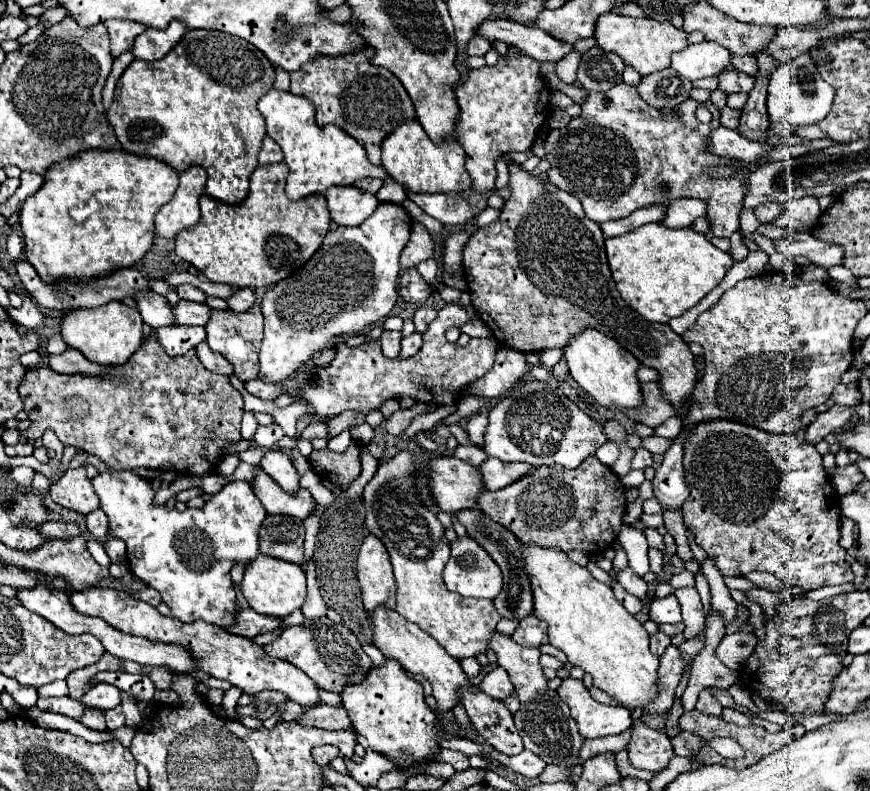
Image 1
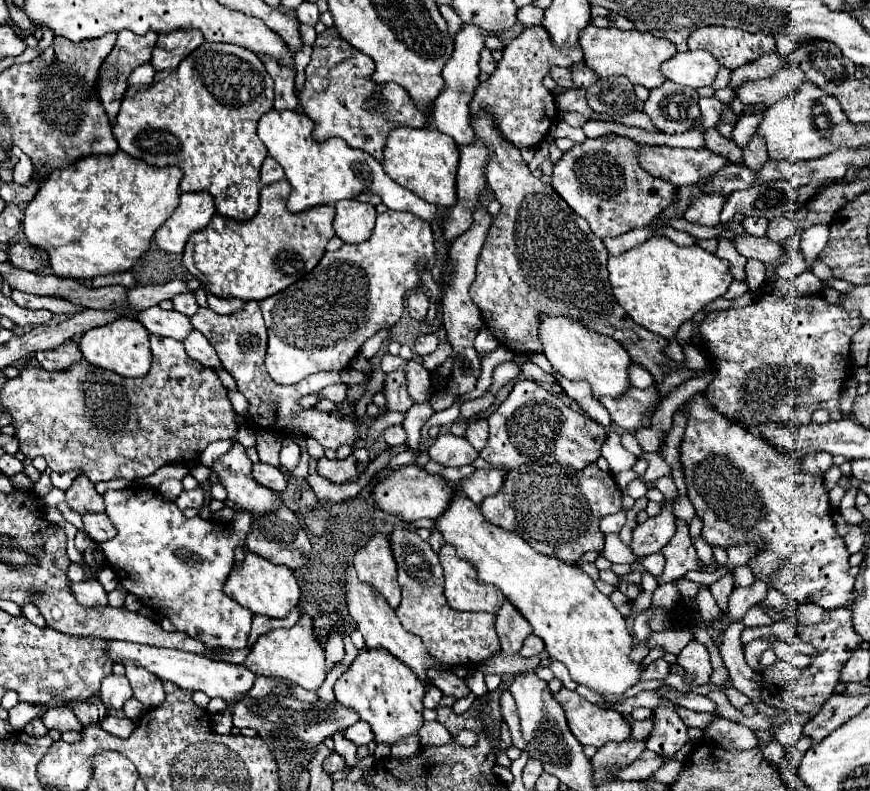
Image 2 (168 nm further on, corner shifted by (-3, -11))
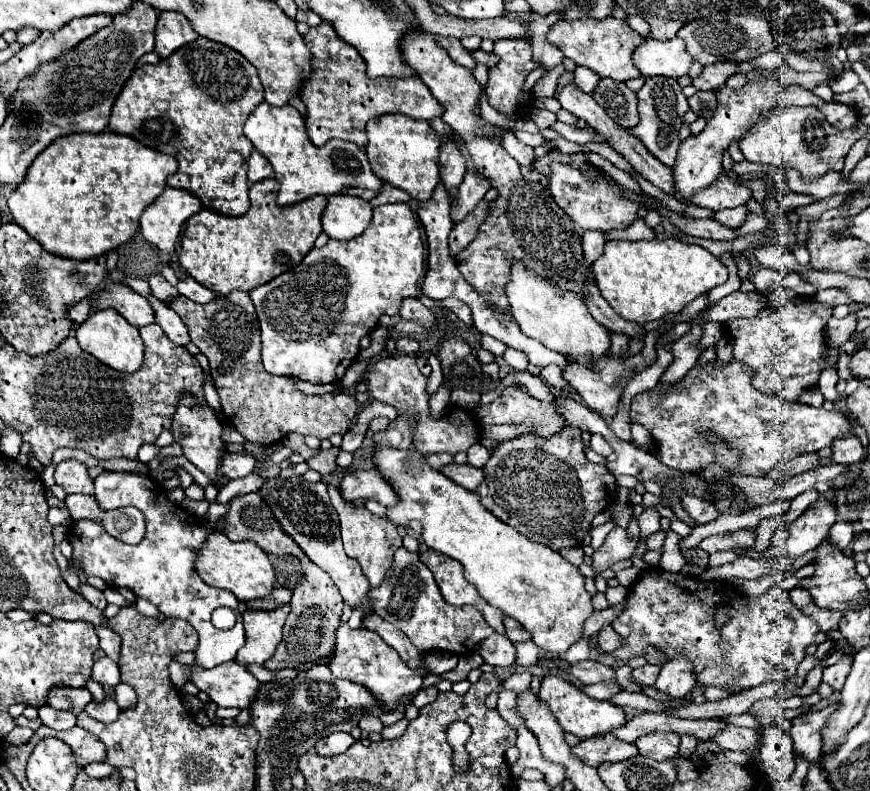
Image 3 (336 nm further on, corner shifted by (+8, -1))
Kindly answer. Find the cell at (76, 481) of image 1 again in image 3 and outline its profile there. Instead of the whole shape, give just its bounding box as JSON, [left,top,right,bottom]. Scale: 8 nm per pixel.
[56,459,94,495]

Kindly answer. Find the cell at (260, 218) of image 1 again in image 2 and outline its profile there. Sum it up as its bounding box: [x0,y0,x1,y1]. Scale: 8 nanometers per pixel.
[183,181,335,301]

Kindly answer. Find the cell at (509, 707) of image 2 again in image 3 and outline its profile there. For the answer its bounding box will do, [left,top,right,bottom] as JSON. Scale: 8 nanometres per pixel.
[496,691,522,729]

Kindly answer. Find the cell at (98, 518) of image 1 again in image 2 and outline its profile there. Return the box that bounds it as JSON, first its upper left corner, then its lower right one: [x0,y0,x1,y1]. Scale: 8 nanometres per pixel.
[83,513,117,543]

